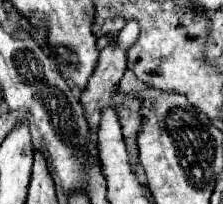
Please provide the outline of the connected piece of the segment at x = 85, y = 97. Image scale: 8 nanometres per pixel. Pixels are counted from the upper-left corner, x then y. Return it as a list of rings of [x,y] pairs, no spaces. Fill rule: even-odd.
[[[127,21],[125,29],[119,33],[117,43],[107,45],[99,53],[99,65],[95,67],[91,81],[87,83],[87,89],[83,89],[79,101],[83,105],[83,115],[87,117],[87,123],[91,125],[91,131],[97,129],[101,109],[111,105],[111,89],[119,85],[125,69],[127,69],[127,57],[125,51],[137,41],[139,37],[139,23]]]

